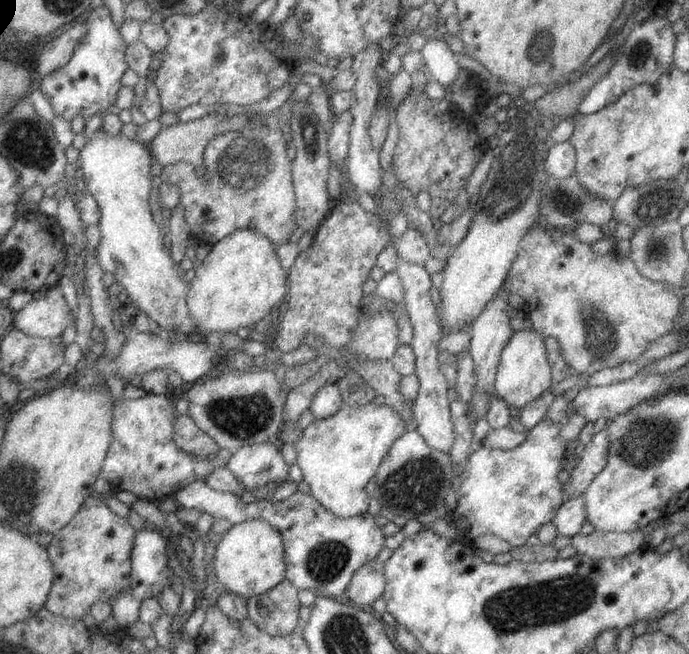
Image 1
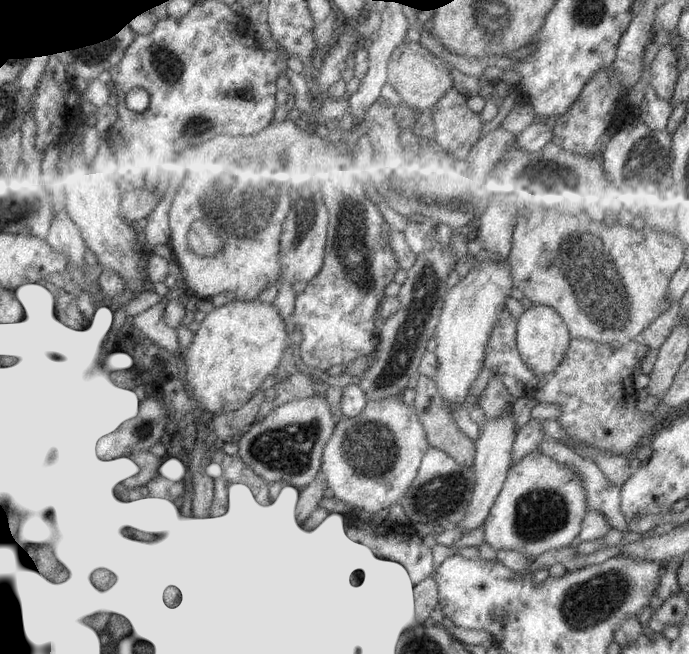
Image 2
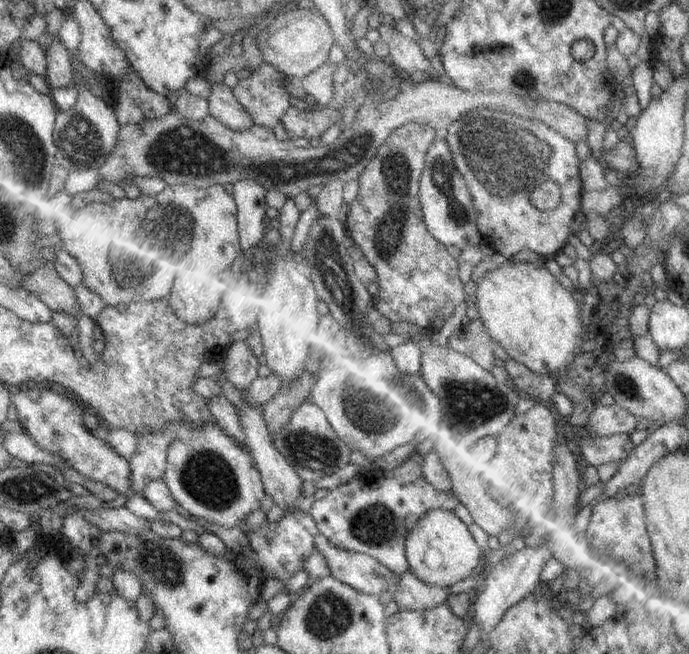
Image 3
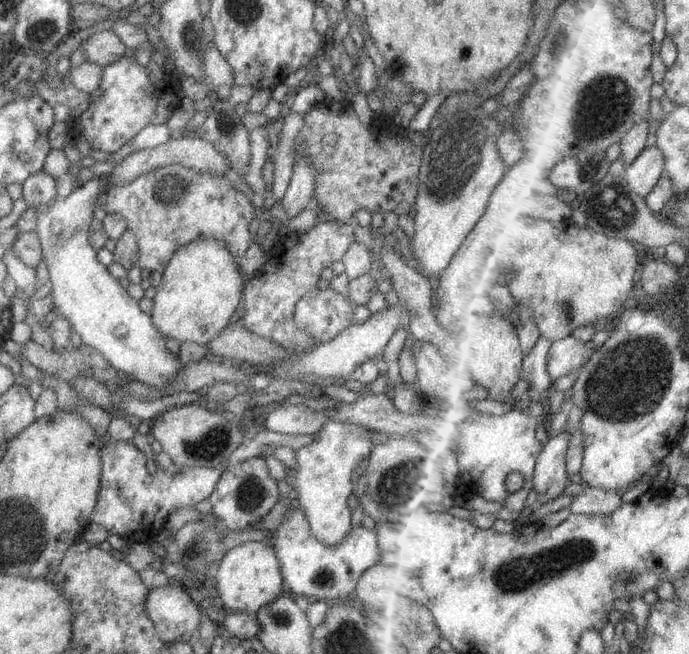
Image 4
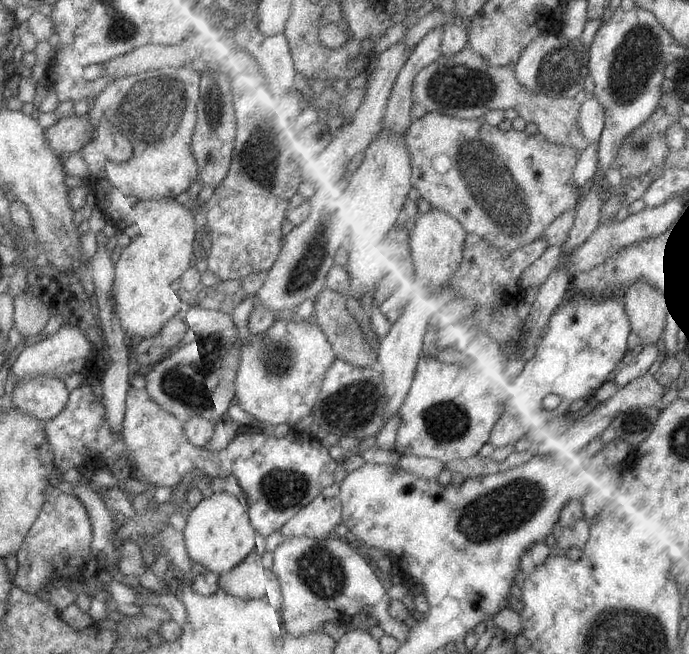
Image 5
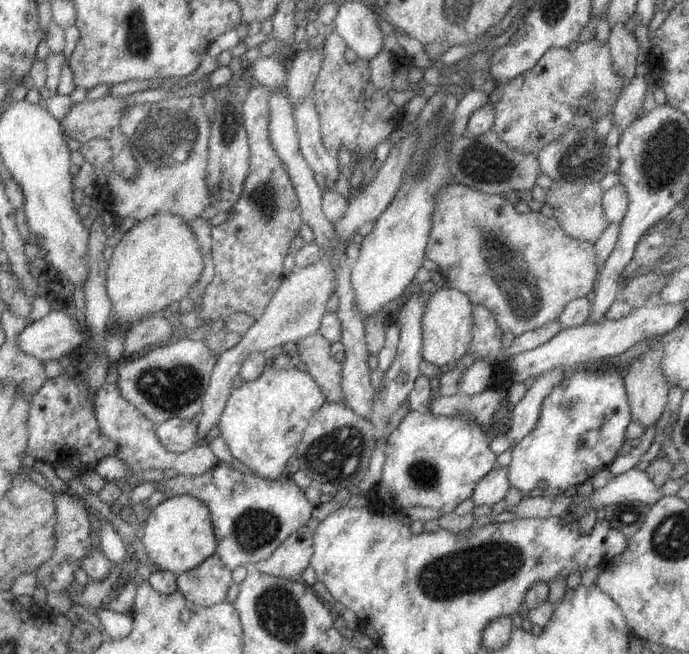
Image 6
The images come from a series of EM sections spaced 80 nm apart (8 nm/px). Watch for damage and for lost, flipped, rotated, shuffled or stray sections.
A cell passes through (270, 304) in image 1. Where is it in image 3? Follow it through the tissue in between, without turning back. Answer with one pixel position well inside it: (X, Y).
(522, 306)

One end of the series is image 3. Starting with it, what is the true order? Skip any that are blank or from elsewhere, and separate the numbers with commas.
3, 2, 5, 6, 1, 4

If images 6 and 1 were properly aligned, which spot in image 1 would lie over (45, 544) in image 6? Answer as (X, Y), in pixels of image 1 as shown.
(115, 568)

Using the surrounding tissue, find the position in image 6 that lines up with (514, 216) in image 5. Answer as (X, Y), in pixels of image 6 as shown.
(524, 296)

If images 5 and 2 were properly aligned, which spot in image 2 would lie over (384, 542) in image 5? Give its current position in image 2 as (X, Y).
(482, 629)

